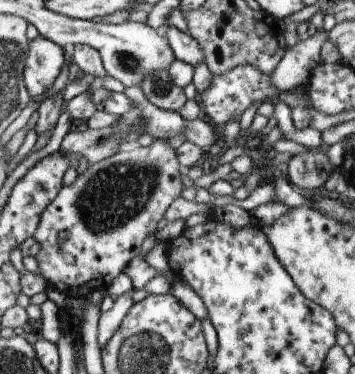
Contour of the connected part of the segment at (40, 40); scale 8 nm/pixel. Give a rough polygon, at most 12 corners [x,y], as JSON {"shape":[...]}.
{"shape":[[38,36],[26,51],[23,79],[32,98],[62,71],[65,49]]}

